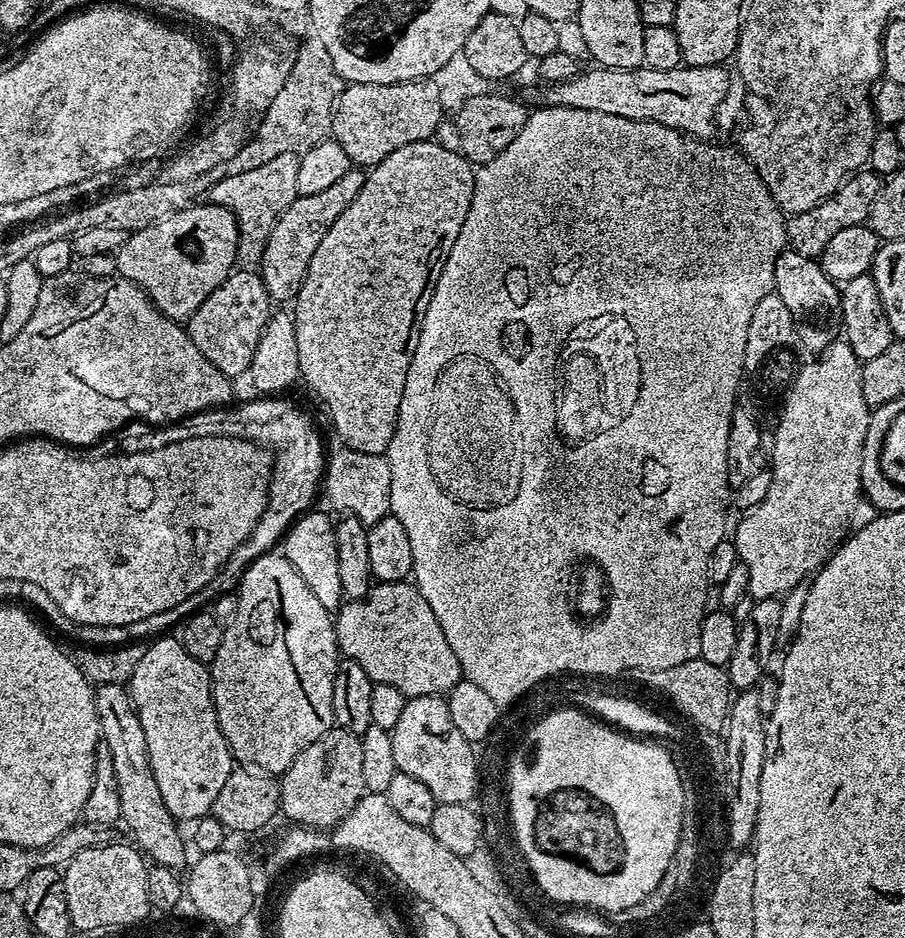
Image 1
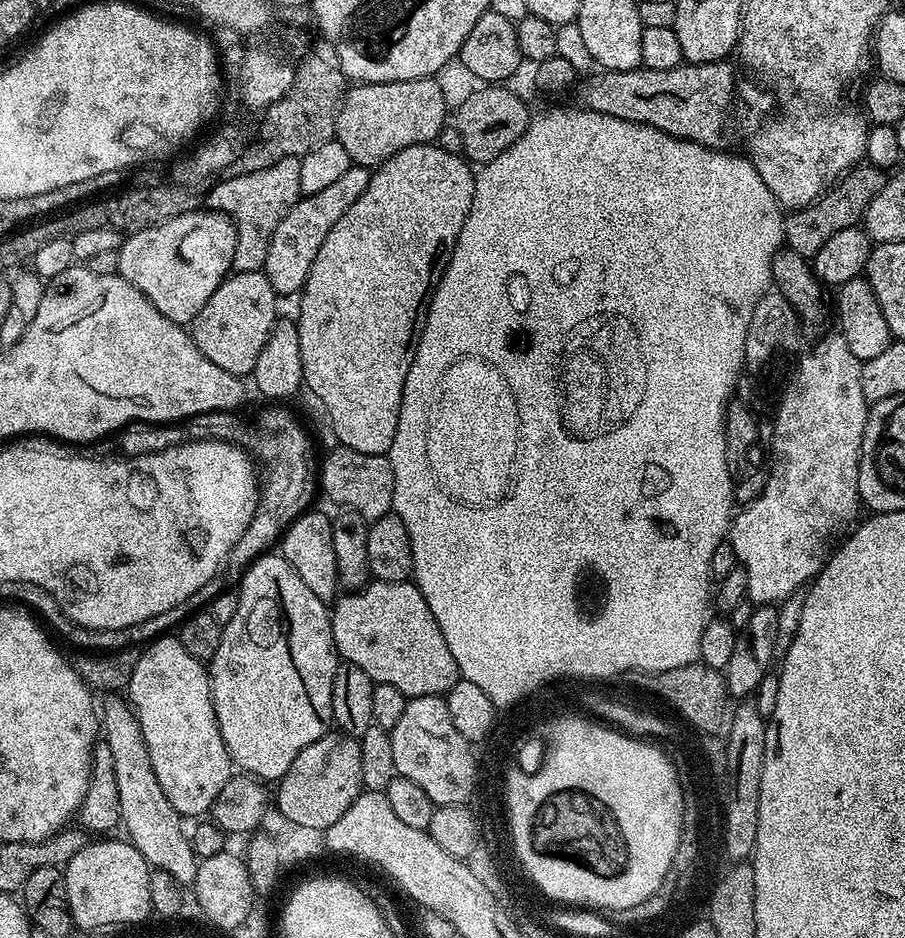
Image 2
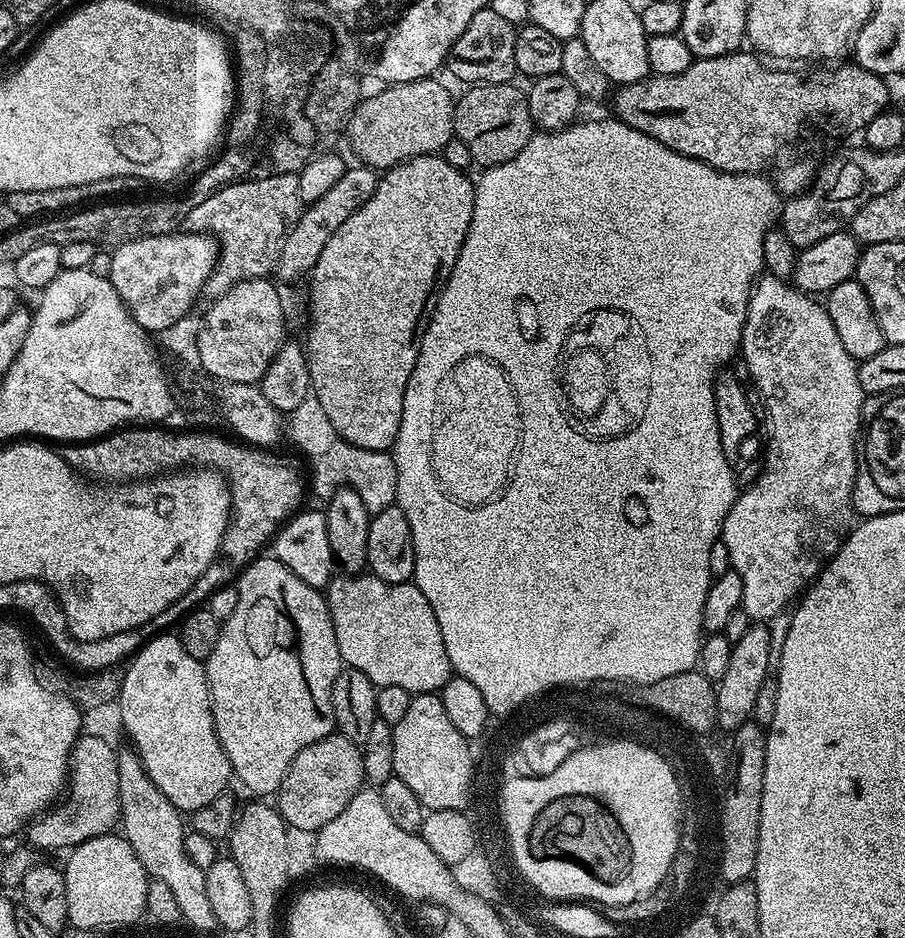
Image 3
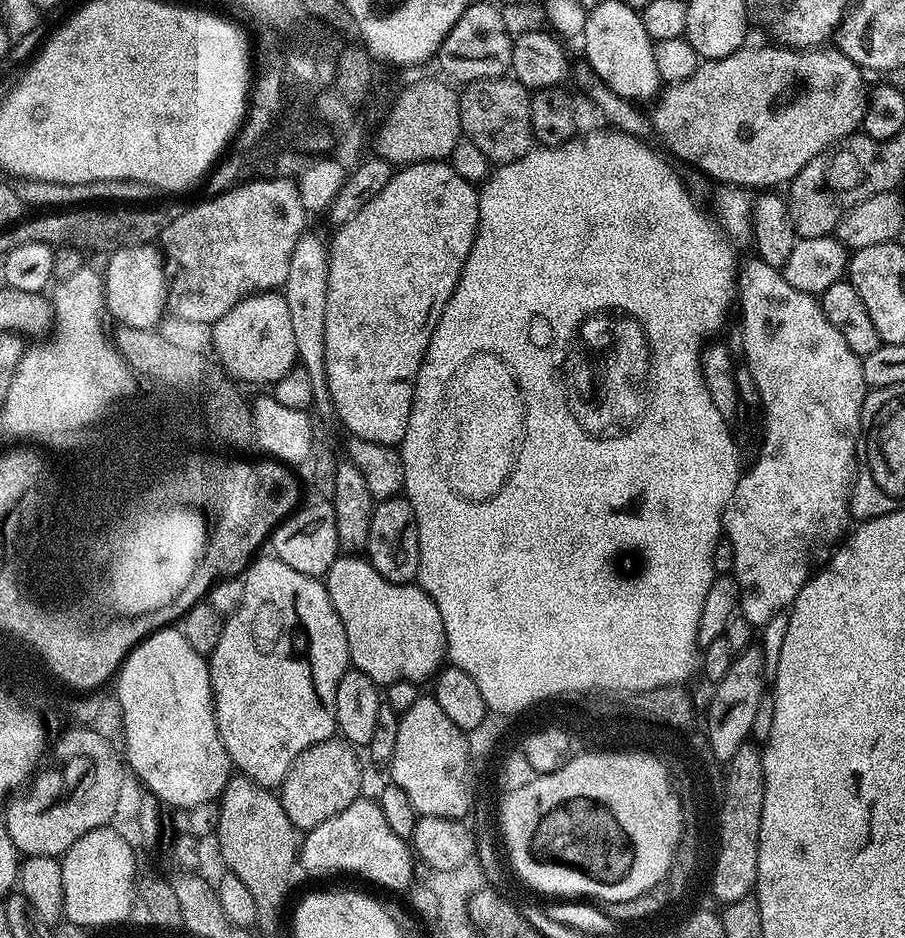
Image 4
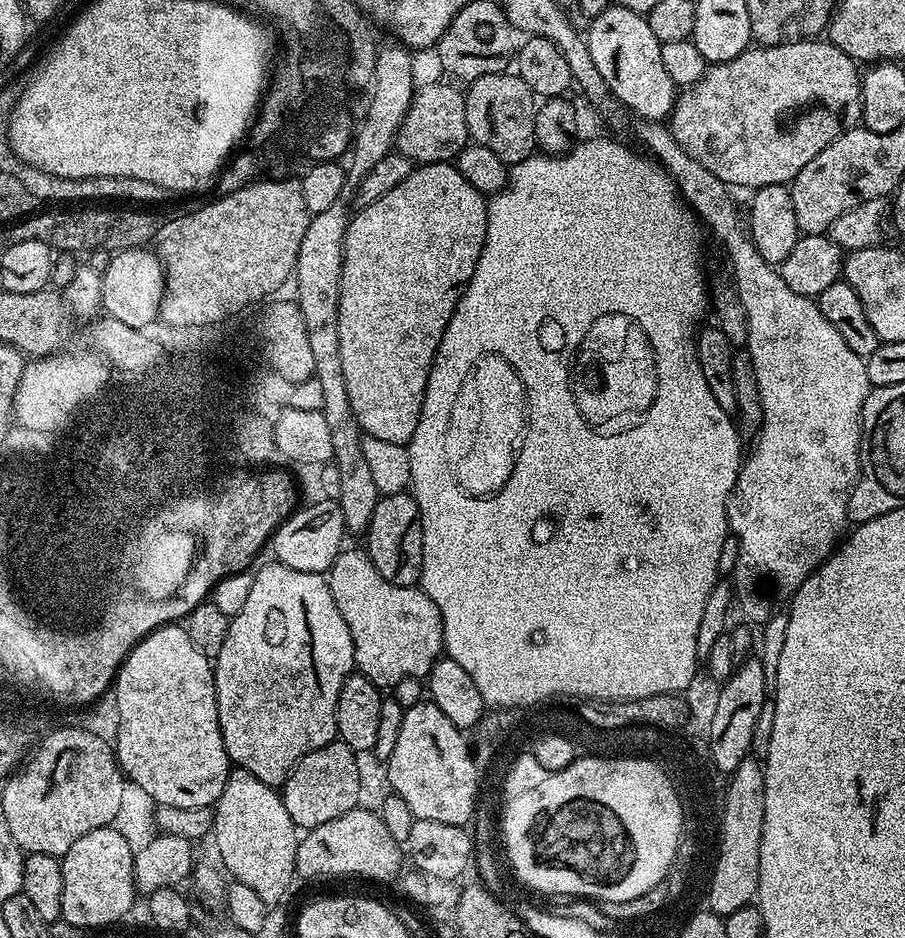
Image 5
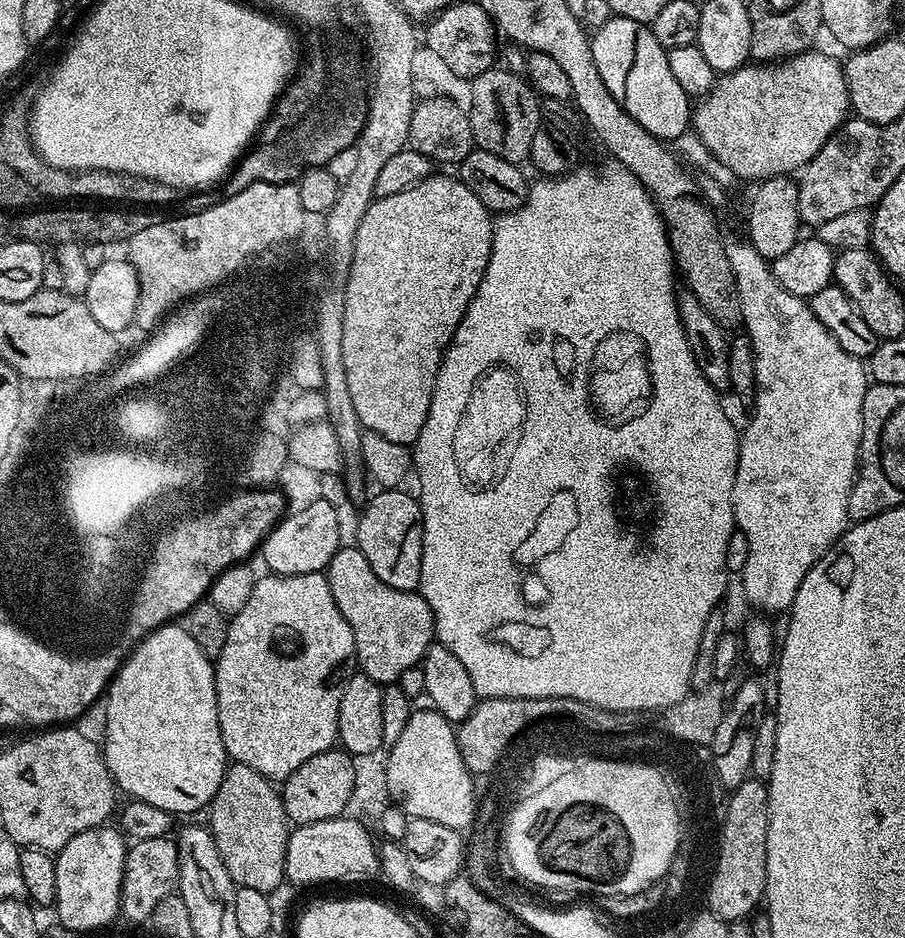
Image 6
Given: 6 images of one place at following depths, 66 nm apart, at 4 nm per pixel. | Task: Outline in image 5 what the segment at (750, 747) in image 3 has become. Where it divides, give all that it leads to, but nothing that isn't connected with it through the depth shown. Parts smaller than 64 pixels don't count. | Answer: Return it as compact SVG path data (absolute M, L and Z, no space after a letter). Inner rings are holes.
M759 759L744 764L733 780L731 792L728 794L727 823L724 823L724 851L717 868L715 885L706 894L706 901L717 916L725 918L739 908L751 905L757 899L756 891L760 885L760 843L762 842L762 826L764 825L764 769Z

